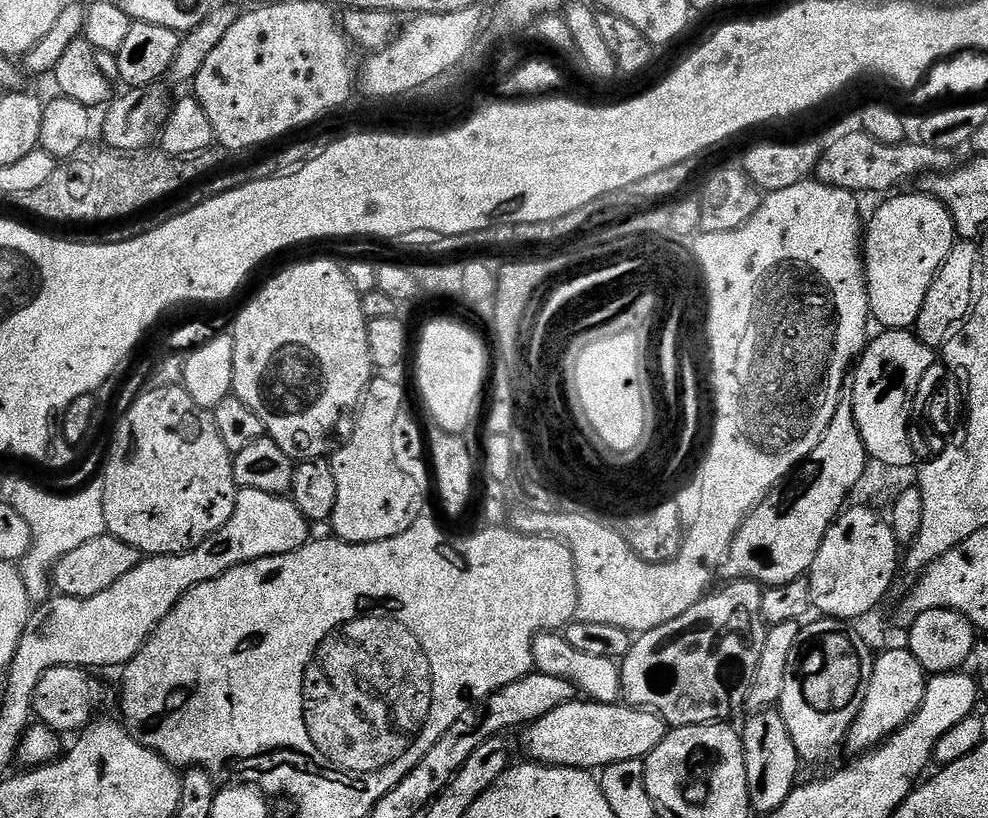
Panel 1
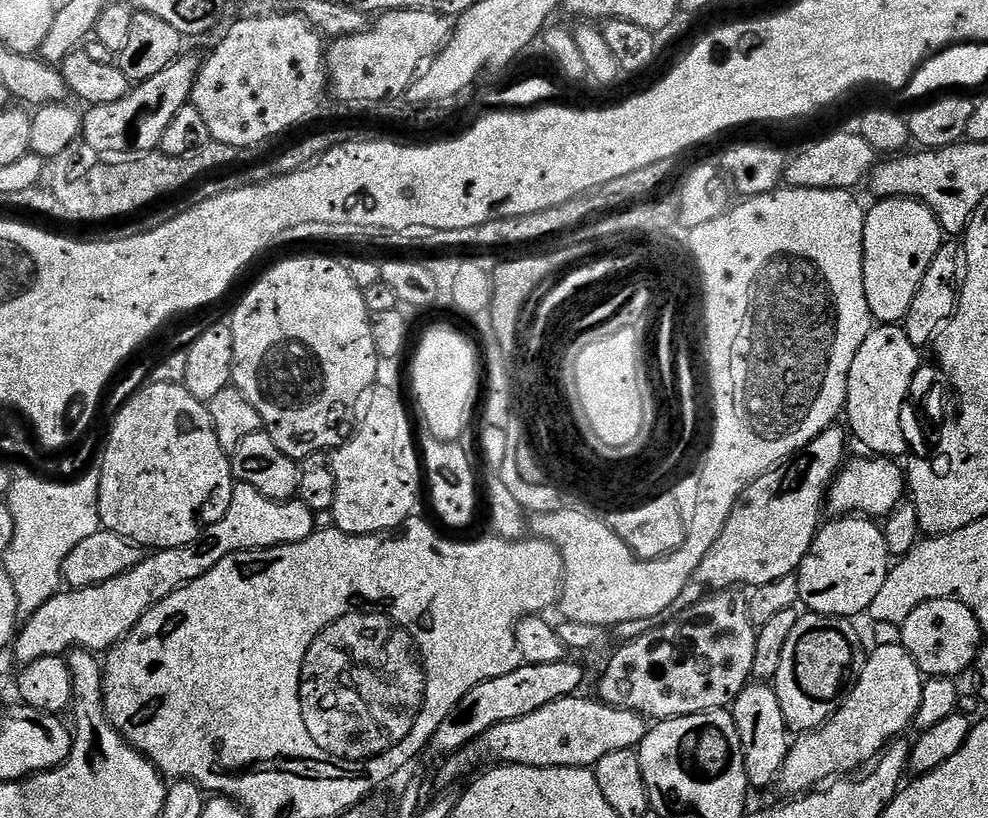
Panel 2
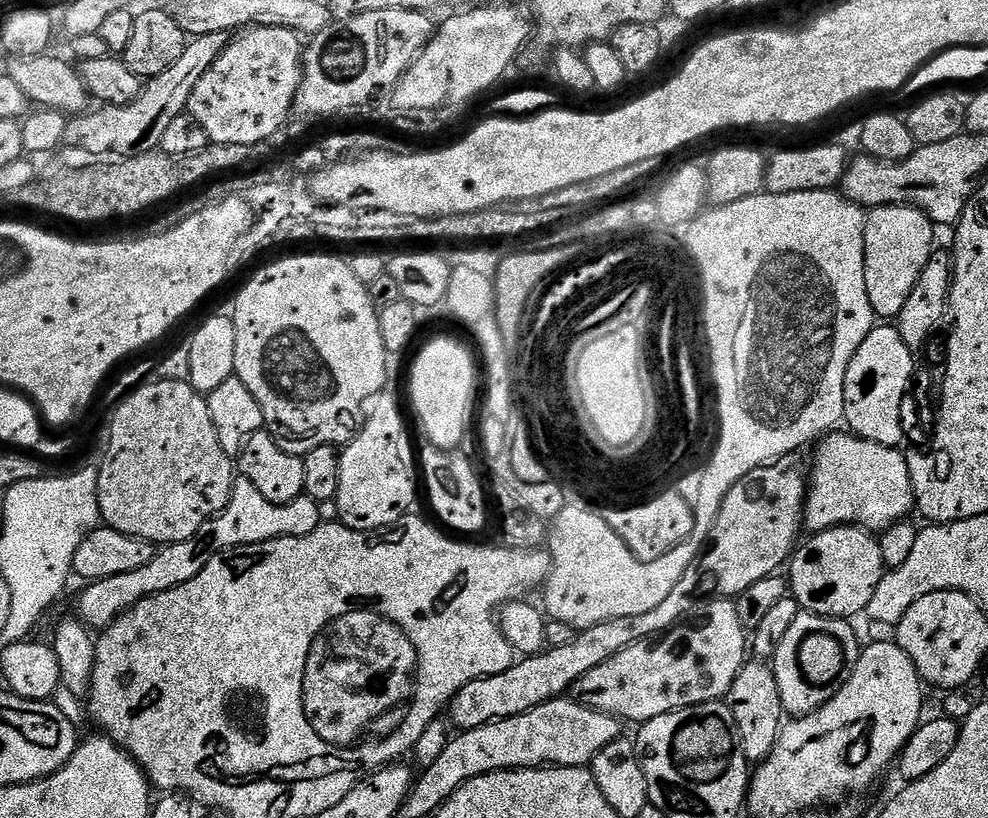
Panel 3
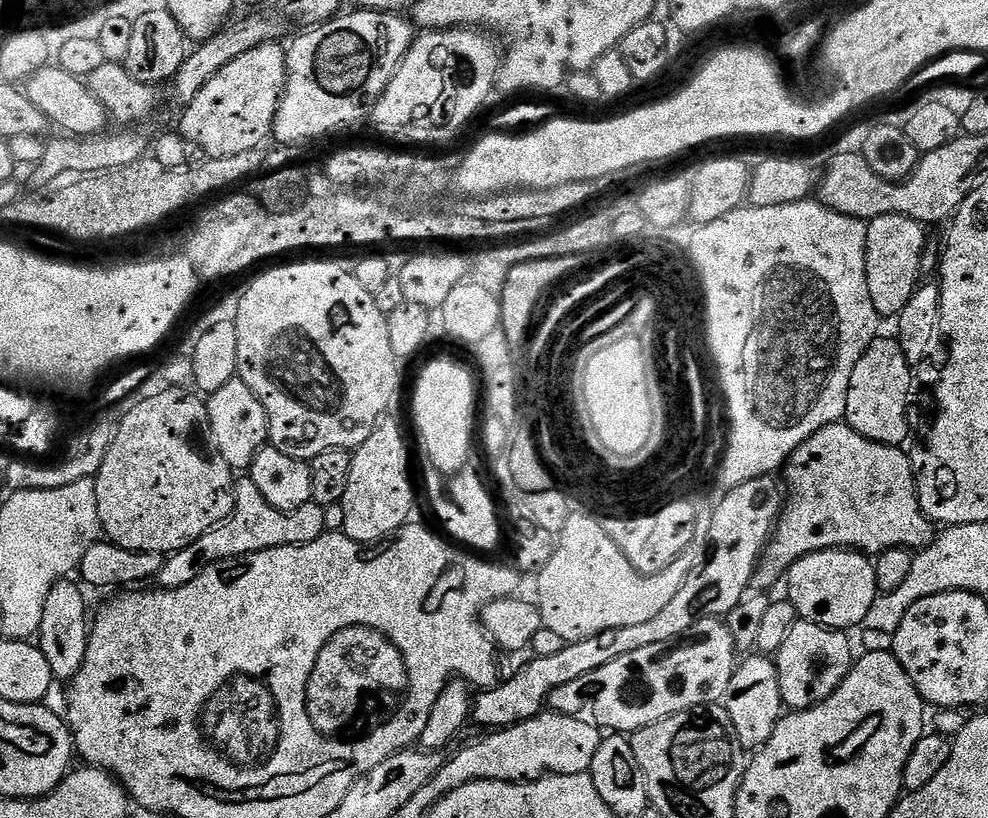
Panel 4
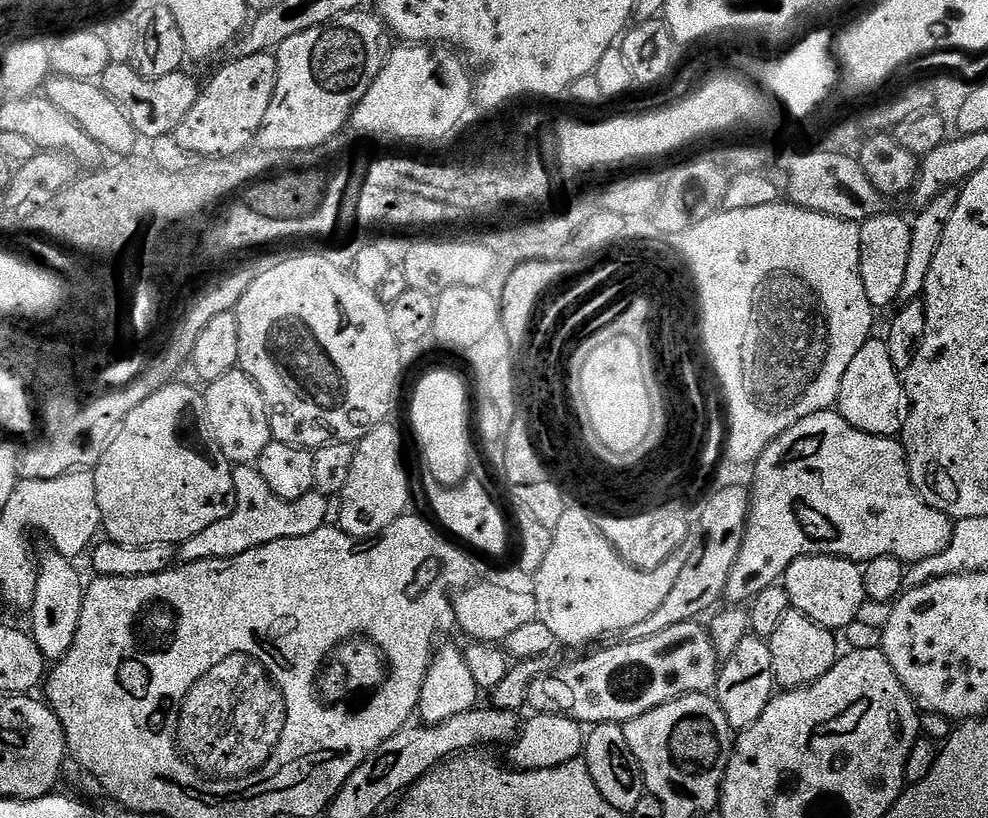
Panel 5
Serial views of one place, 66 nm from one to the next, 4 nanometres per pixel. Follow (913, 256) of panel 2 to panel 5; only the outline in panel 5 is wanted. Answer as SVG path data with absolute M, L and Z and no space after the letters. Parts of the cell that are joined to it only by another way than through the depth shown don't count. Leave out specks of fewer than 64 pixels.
M881 214L860 224L860 273L862 286L866 286L866 298L870 298L873 309L888 308L896 299L901 299L906 282L906 268L910 262L910 244L913 225L900 216Z

